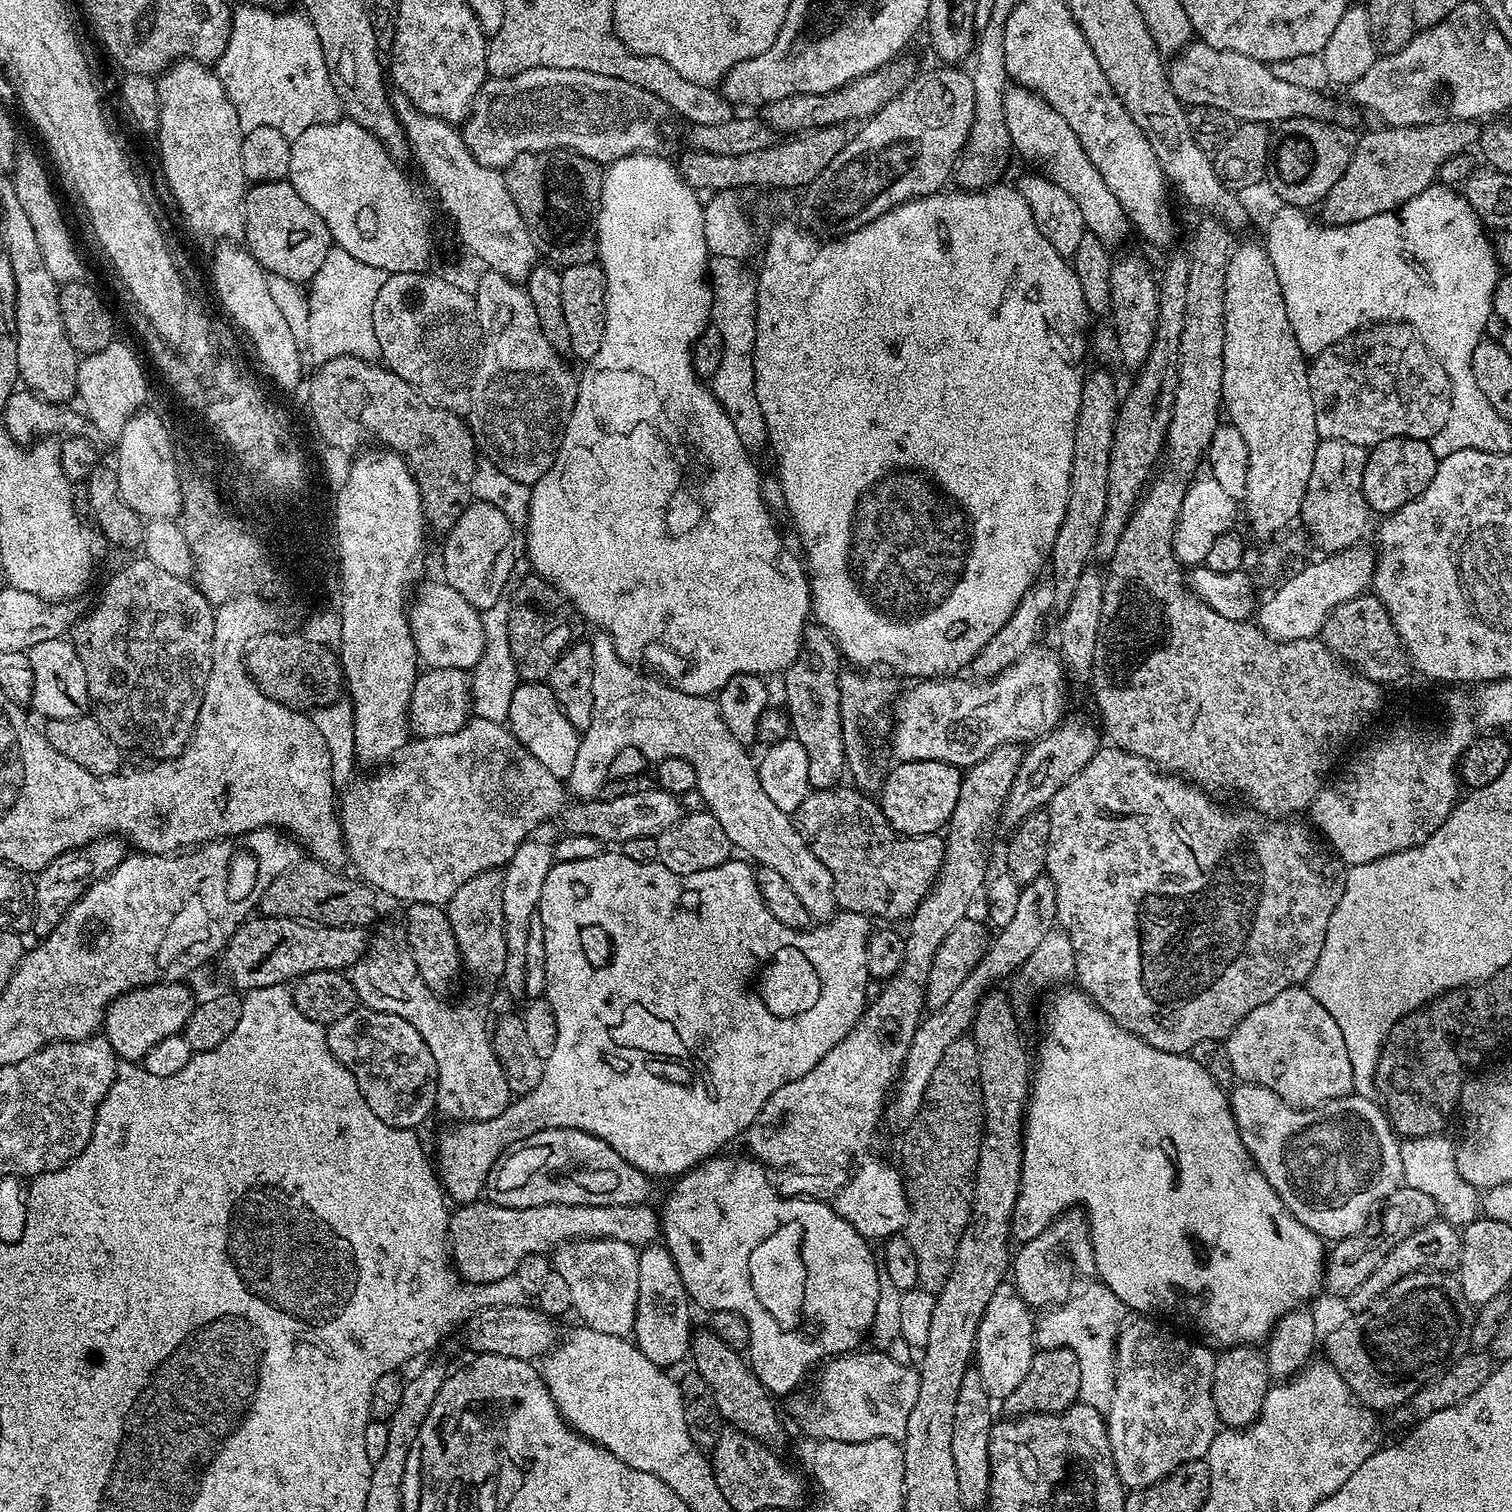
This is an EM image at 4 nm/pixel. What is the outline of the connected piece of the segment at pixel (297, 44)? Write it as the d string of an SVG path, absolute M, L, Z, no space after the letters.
M252 4L235 9L226 50L215 61L214 71L238 114L244 133L258 126L274 126L274 130L291 142L307 127L337 119L342 105L336 90L330 90L334 81L326 78L328 68L304 68L324 57L322 52L302 52L302 48L318 42L312 21L299 11L280 11L263 6L255 8Z

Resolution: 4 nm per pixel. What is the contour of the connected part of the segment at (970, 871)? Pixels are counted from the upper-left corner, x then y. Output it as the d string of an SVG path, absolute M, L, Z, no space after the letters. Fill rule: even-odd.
M1019 743L1003 744L982 762L973 764L961 779L958 802L955 803L954 814L951 815L944 834L943 864L932 890L911 915L913 918L908 936L903 941L905 950L898 973L887 979L885 990L876 998L878 1006L896 1010L901 1018L920 1022L926 1004L924 988L929 980L933 956L945 940L946 934L967 917L969 906L981 893L988 864L990 832L1003 809L1005 794L1012 784L1013 775L1021 768L1023 753L1023 747ZM903 988L912 989L908 996L896 996Z

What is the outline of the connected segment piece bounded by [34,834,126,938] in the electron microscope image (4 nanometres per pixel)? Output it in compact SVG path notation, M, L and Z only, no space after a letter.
M111 834L102 835L81 848L71 848L60 856L55 856L45 868L40 869L35 877L34 908L36 904L37 937L49 936L58 926L58 922L68 912L68 907L80 897L94 882L108 875L113 868L118 867L126 852L126 844L121 837Z

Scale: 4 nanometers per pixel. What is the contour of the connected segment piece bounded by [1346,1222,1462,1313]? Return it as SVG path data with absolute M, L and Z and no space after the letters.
M1437 1222L1427 1224L1425 1228L1417 1228L1414 1234L1410 1234L1410 1238L1398 1242L1398 1246L1394 1246L1394 1250L1390 1250L1390 1254L1386 1254L1386 1258L1374 1270L1374 1274L1370 1274L1370 1278L1366 1278L1366 1282L1362 1282L1362 1286L1358 1286L1358 1290L1354 1290L1354 1294L1350 1294L1346 1298L1346 1304L1352 1307L1350 1309L1353 1313L1369 1308L1384 1291L1396 1284L1398 1279L1396 1268L1435 1270L1446 1273L1459 1269L1461 1239L1461 1233L1447 1222Z

